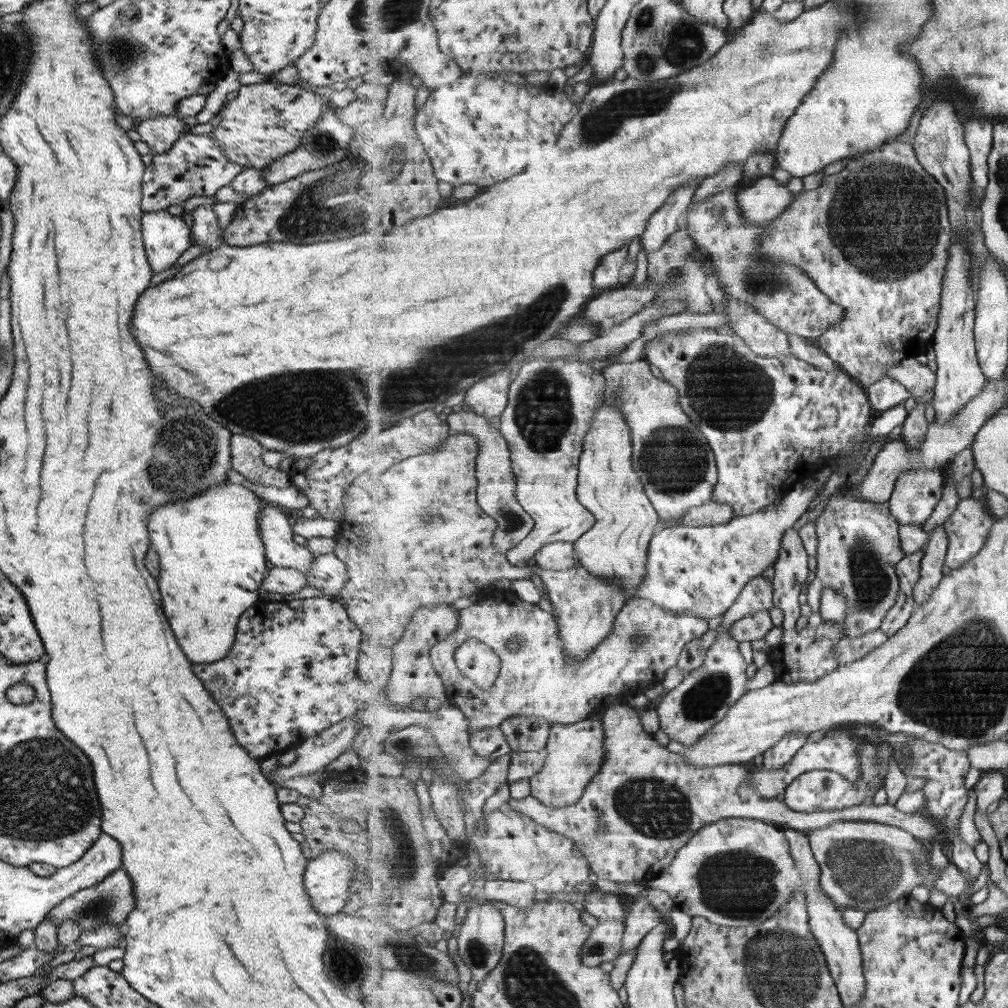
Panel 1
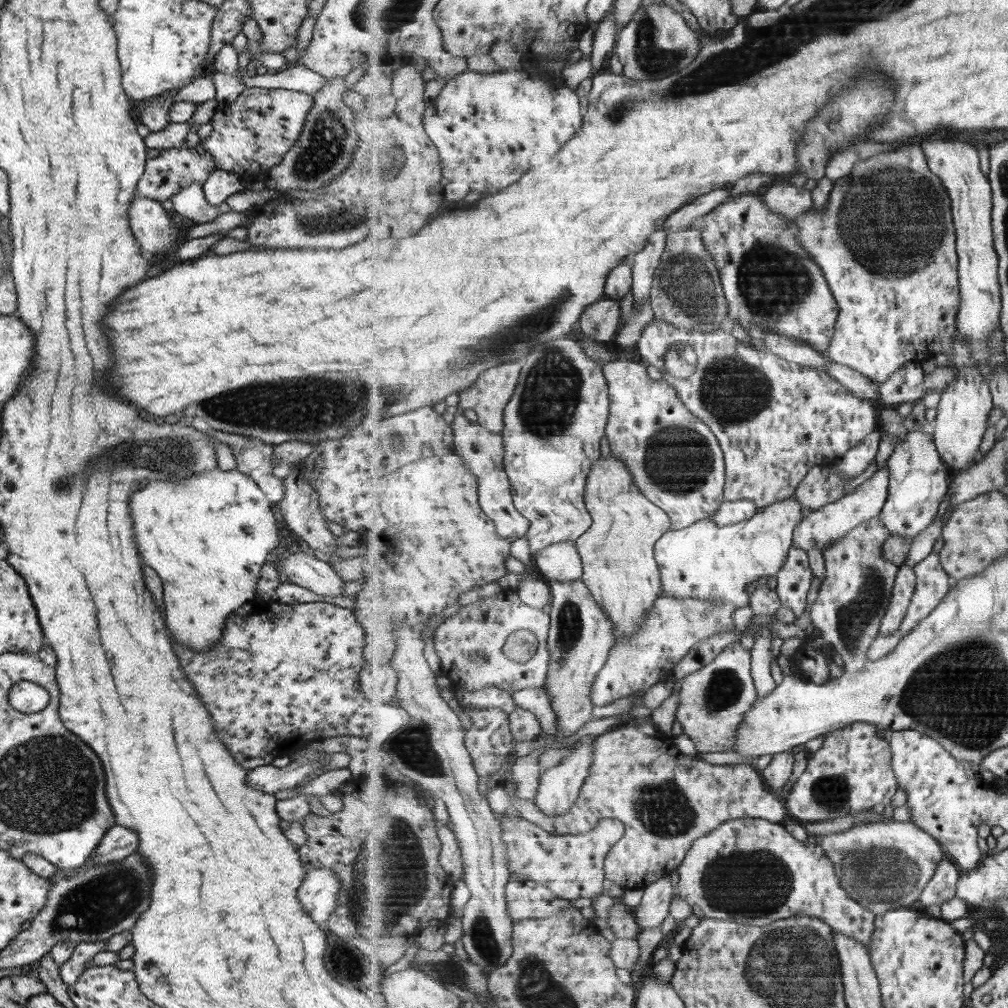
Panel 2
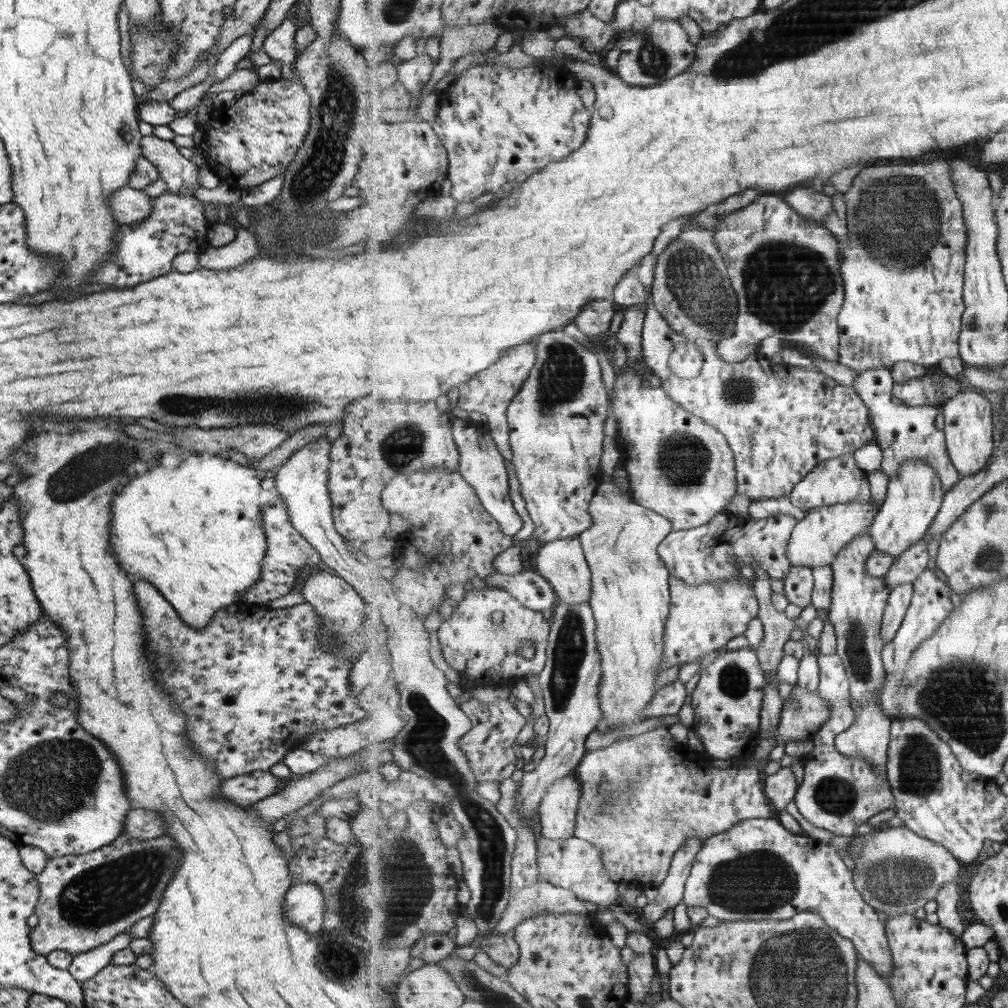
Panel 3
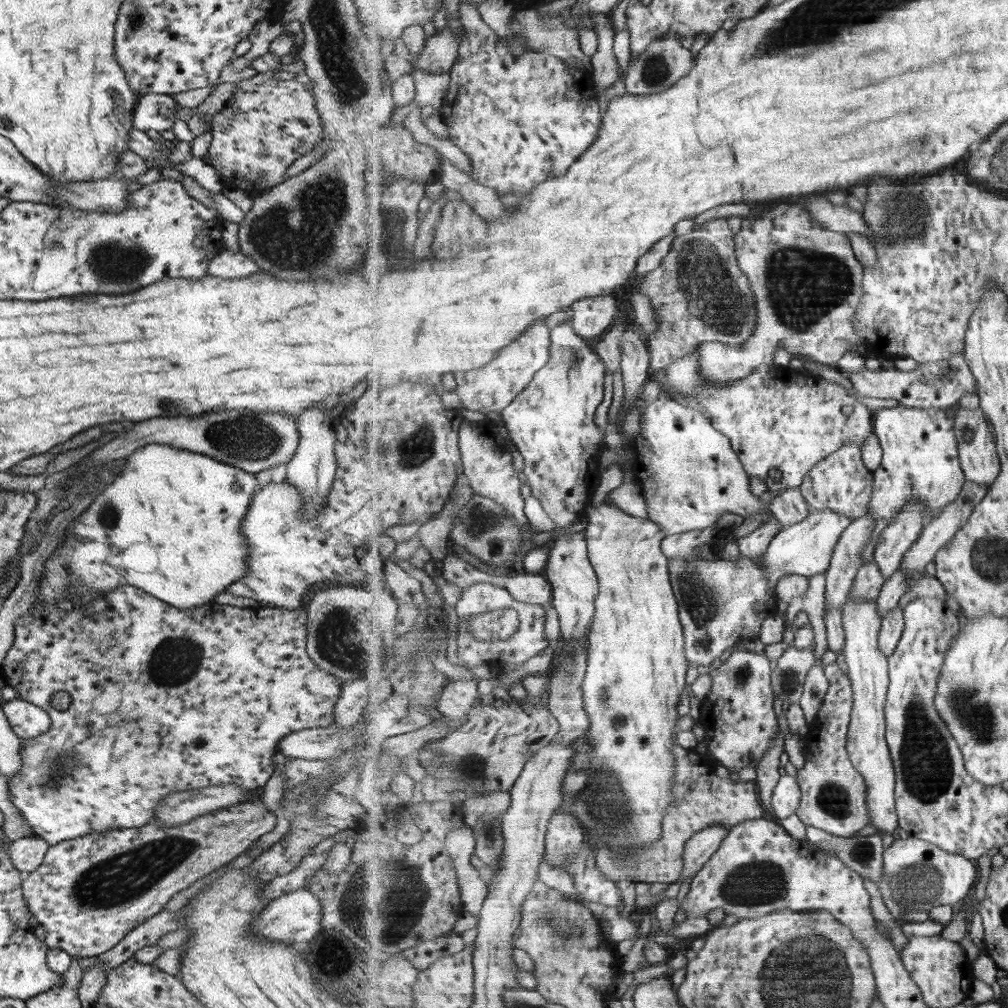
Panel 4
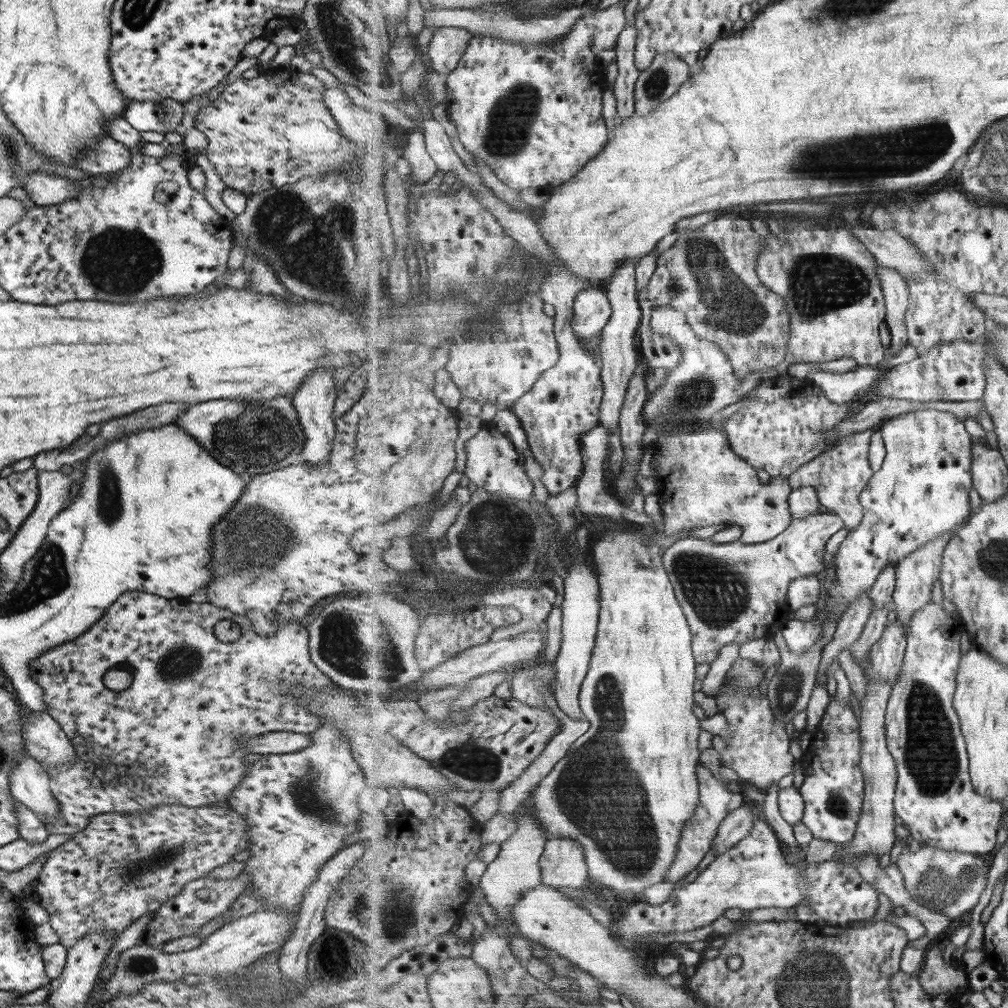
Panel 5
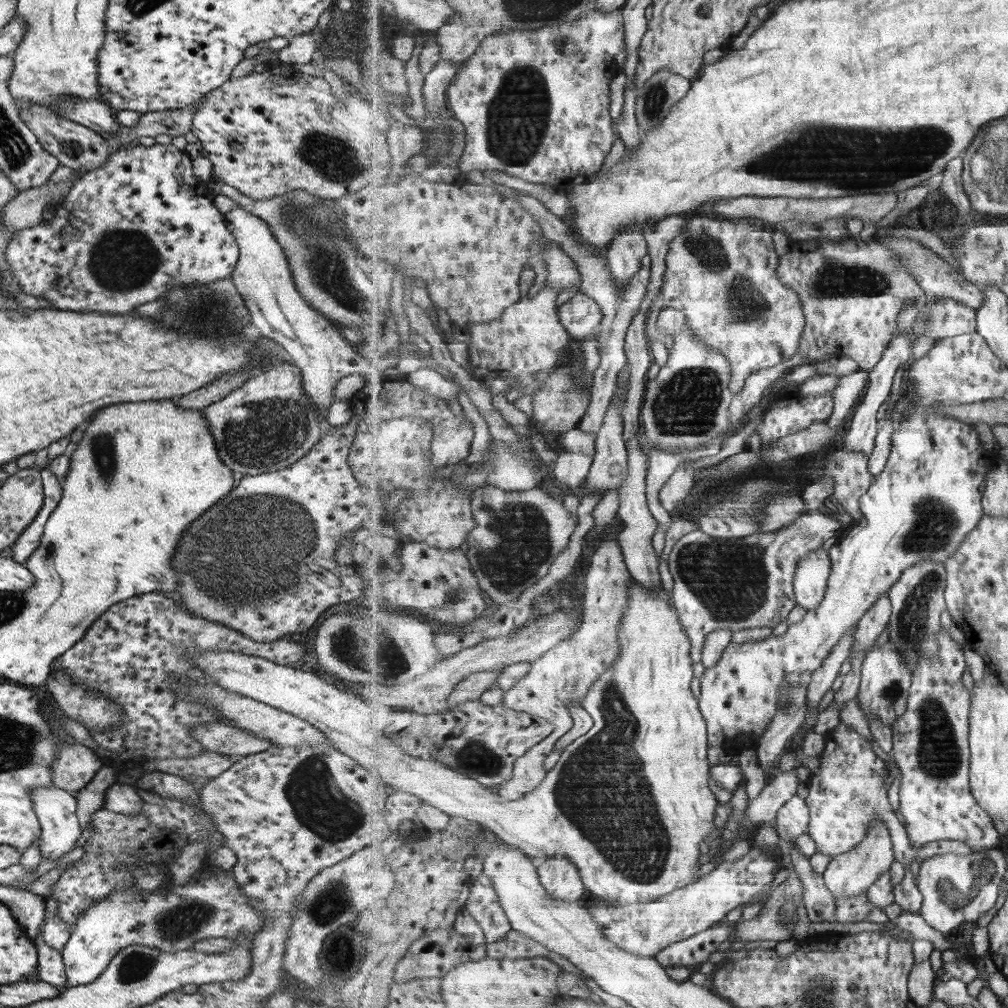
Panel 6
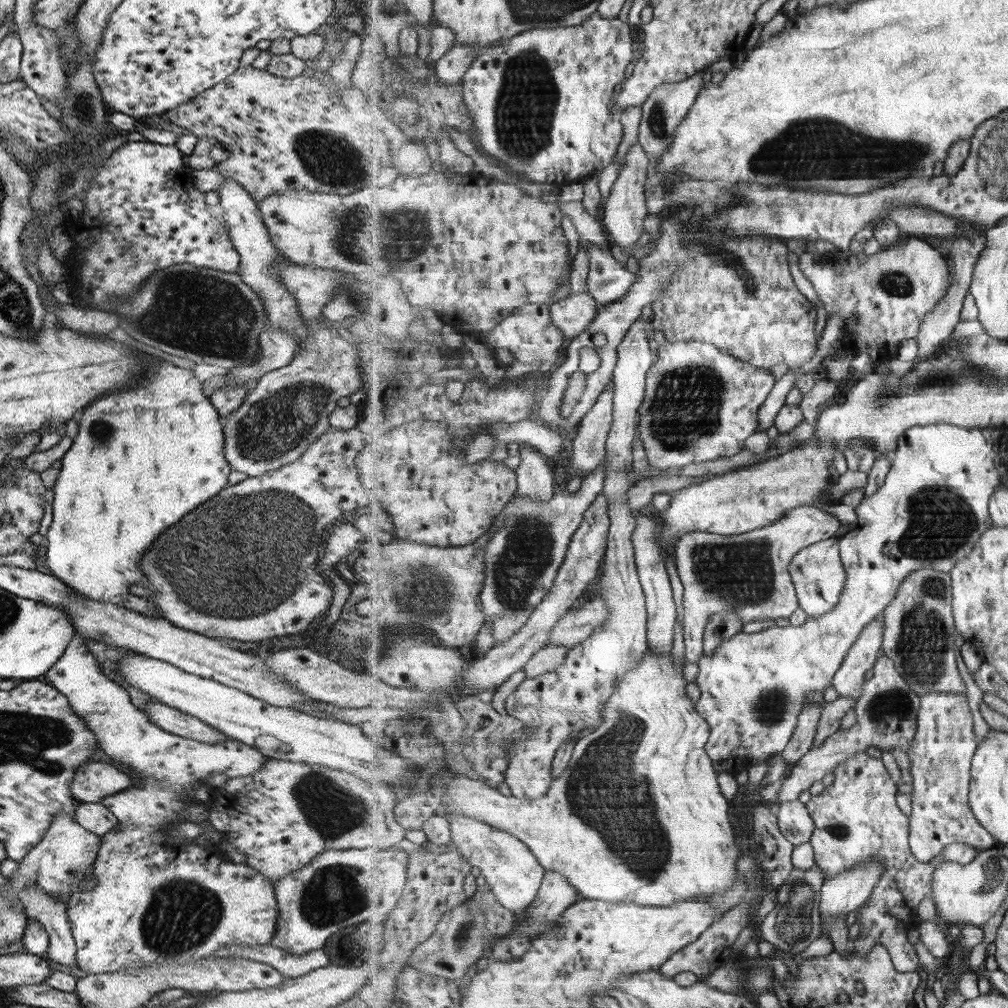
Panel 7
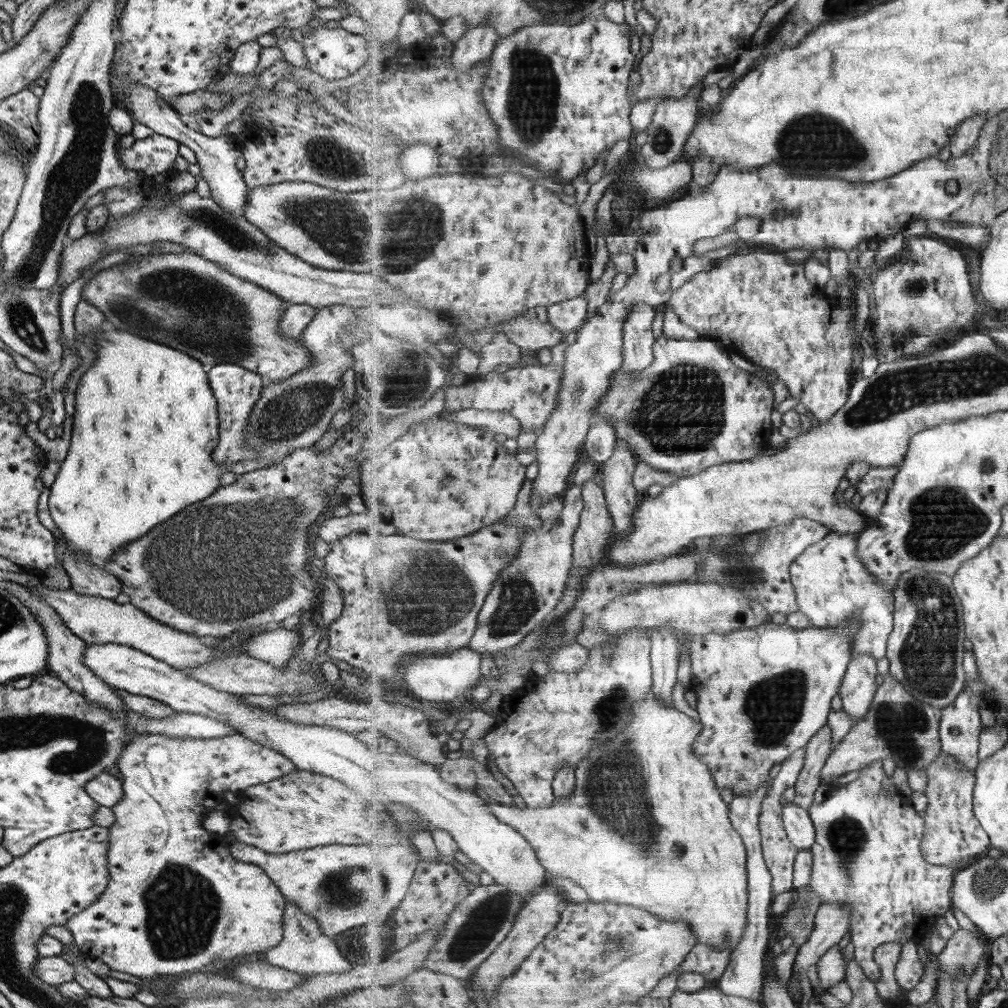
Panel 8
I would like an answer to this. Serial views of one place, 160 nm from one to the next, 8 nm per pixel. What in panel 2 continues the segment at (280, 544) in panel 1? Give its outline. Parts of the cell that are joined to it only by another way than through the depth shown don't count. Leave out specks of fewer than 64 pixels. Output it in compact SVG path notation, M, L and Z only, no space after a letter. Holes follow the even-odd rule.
M295 548L279 555L278 568L289 582L307 588L317 596L339 596L343 592L344 580L329 563Z

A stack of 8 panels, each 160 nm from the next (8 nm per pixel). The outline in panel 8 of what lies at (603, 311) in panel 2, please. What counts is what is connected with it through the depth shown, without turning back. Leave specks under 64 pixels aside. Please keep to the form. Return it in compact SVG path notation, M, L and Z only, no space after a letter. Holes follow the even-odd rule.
M579 296L571 300L564 300L548 308L550 323L562 333L569 334L585 324L587 312L587 298Z

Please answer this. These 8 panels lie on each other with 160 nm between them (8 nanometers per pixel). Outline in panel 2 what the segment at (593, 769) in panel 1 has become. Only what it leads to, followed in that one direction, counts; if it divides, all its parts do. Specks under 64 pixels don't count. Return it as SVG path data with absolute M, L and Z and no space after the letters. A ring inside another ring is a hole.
M543 687L528 688L512 693L519 708L533 712L540 720L547 734L555 735L558 731L556 712L553 703L548 698L548 691ZM582 736L578 741L572 743L573 751L566 756L559 766L543 771L540 778L538 793L534 802L549 816L563 816L576 805L580 797L586 778L589 776L591 765L593 764L594 742L597 736Z

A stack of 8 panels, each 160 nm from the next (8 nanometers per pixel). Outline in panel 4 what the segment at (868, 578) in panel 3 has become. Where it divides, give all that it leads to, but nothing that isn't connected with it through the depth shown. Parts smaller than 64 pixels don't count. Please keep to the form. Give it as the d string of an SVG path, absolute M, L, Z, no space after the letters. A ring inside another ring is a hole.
M848 596L848 601L841 610L844 616L846 644L843 654L854 690L848 751L852 763L864 775L868 786L870 824L879 830L879 834L892 835L900 827L900 819L896 809L896 767L886 738L886 702L891 678L889 659L880 649L883 618L879 614L877 600L858 600Z

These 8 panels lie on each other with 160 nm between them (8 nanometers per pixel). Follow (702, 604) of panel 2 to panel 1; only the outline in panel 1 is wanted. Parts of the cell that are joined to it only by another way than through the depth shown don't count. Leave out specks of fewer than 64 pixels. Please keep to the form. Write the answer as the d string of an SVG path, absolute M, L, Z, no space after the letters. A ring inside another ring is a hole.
M505 590L503 594L495 594L493 598L483 600L460 610L460 625L457 632L447 640L435 645L429 658L434 664L439 678L444 681L446 693L451 705L460 708L470 720L470 734L481 729L499 727L510 716L535 715L546 718L550 723L573 724L589 719L589 716L603 708L610 699L622 698L642 692L650 684L658 684L664 680L669 669L677 666L677 660L684 652L685 645L701 638L709 630L709 619L699 618L693 613L678 613L659 606L649 598L628 599L617 615L611 635L605 639L585 660L572 660L564 654L564 643L558 631L558 622L554 613L541 610L537 604L521 601L516 594ZM637 637L643 637L643 644L637 644ZM468 641L483 642L493 648L502 660L502 669L496 683L489 692L477 692L475 681L463 676L456 663L456 650ZM447 674L451 674L447 678ZM449 680L449 682L447 682ZM469 692L469 700L467 700Z

